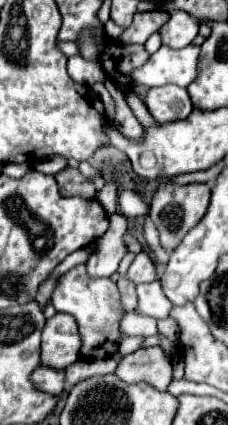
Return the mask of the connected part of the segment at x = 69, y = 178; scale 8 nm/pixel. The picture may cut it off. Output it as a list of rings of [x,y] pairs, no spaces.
[[[65,169],[65,171],[57,173],[55,179],[59,183],[59,193],[65,197],[79,195],[83,199],[93,199],[97,193],[93,183],[87,177],[83,177],[79,169]]]

